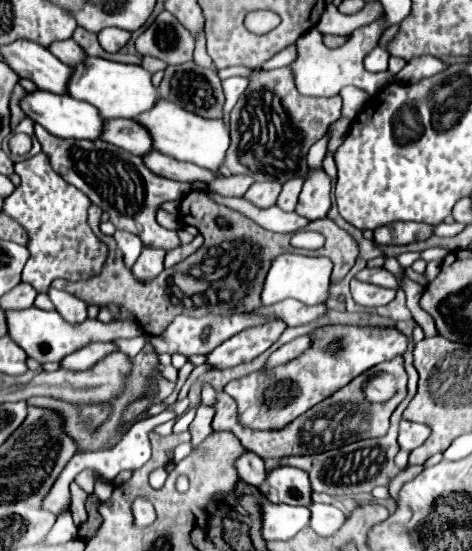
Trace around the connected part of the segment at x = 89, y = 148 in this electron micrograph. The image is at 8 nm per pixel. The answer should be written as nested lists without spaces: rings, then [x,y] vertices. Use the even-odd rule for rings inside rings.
[[[36,124],[36,138],[42,146],[42,152],[48,154],[52,168],[64,176],[68,184],[82,190],[92,200],[92,204],[108,212],[116,230],[136,234],[148,248],[162,248],[168,252],[180,246],[178,232],[162,228],[156,222],[156,210],[166,200],[182,200],[182,196],[190,192],[190,184],[186,186],[186,182],[176,182],[154,174],[140,156],[134,156],[104,140],[64,140],[52,136],[40,124]]]

